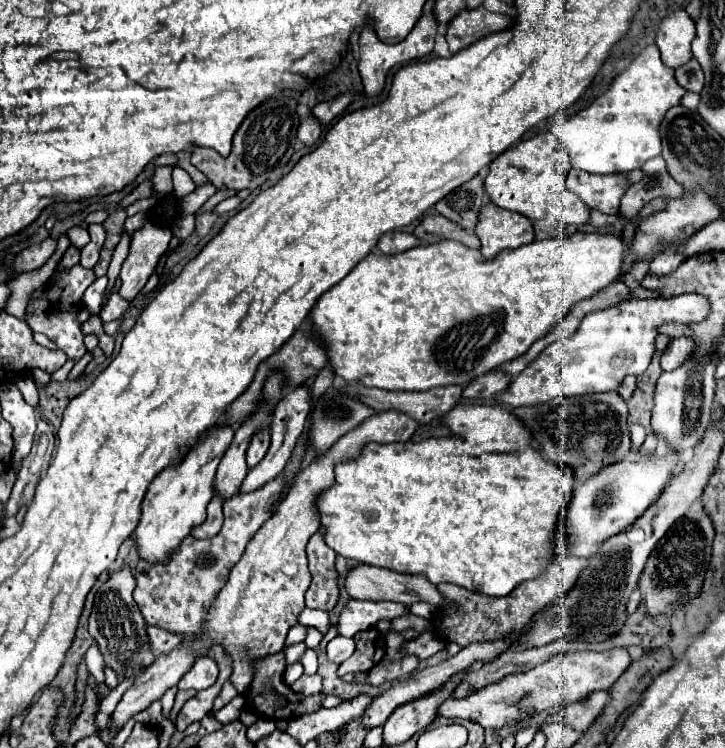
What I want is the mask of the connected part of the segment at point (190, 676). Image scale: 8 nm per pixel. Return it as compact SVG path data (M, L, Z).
M198 658L192 670L180 680L178 688L180 690L204 690L210 688L218 680L218 664L212 658Z

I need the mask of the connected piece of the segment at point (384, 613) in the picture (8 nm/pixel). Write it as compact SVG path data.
M350 600L340 616L338 632L342 636L354 636L360 630L374 628L382 618L400 618L406 616L410 610L404 604L396 602L374 602L374 600Z

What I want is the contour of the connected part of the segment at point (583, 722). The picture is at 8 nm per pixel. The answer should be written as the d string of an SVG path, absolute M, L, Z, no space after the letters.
M606 690L598 694L590 694L584 702L572 702L566 706L566 724L584 732L588 726L598 718L598 714L604 710L608 702L609 693Z

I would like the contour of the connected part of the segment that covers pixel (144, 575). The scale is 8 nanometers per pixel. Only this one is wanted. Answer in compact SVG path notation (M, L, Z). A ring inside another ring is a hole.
M274 478L272 482L264 484L264 488L256 492L244 492L224 502L224 524L222 530L208 540L186 538L182 546L172 554L172 560L166 564L148 564L140 560L134 570L136 590L134 602L138 604L146 624L158 626L176 634L182 634L184 640L190 640L202 632L202 620L210 604L216 598L216 592L224 586L232 566L242 558L246 544L262 526L262 520L272 516L274 502L282 494L282 478Z

